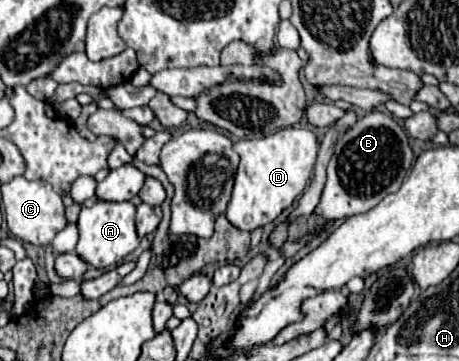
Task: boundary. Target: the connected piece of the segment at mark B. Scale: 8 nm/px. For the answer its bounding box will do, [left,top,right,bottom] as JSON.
[313,112,413,220]

